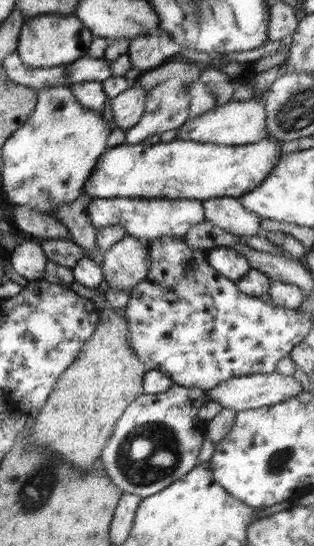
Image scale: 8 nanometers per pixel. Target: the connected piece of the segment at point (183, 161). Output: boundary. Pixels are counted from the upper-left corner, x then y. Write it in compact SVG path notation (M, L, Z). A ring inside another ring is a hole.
M268 137L248 145L216 145L199 141L174 139L147 146L122 143L108 148L98 158L84 192L92 198L154 200L199 200L240 198L252 189L258 189L262 181L272 173L274 165L284 153L279 140Z

